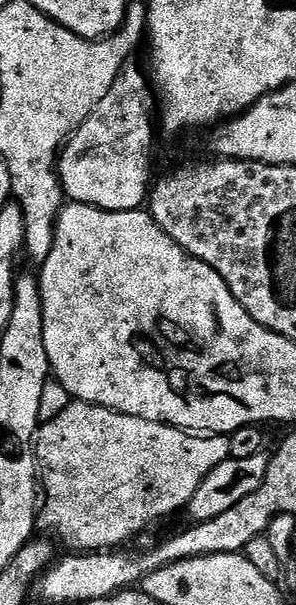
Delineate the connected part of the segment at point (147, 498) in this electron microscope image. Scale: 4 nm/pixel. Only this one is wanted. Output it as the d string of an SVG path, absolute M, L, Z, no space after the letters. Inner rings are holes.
M73 400L67 408L56 419L42 423L39 433L35 439L35 456L39 460L41 471L41 486L45 491L45 501L41 506L41 526L42 529L52 530L63 542L68 542L75 552L107 552L112 548L119 548L122 542L127 542L130 538L135 538L146 526L151 526L154 522L159 522L162 518L167 518L170 514L182 511L187 505L187 501L197 492L201 480L209 476L213 465L211 458L212 439L207 436L200 436L195 432L179 430L175 426L166 426L163 422L153 420L141 420L137 416L128 414L118 414L115 410L106 410L104 406L92 406L90 402Z

